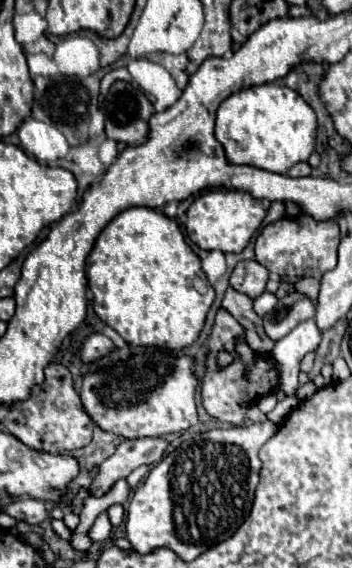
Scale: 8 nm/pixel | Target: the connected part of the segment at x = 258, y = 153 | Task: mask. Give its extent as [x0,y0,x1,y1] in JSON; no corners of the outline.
[216,84,316,174]

